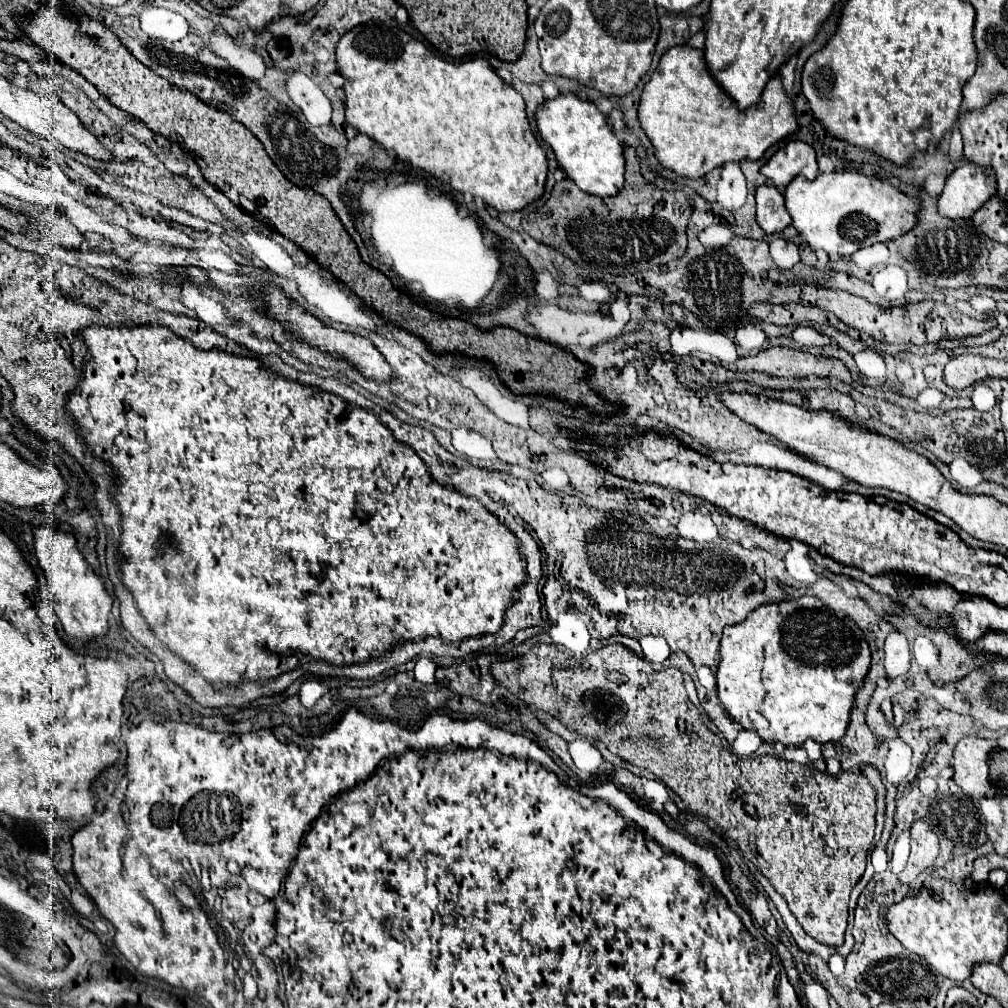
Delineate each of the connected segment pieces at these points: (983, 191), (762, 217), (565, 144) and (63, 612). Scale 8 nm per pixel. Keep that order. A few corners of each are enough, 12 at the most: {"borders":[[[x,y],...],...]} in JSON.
{"borders":[[[966,162],[938,198],[946,218],[972,218],[994,194],[994,174]],[[776,186],[756,188],[756,220],[766,234],[792,224]],[[576,94],[546,100],[538,136],[576,186],[614,196],[624,146]],[[54,524],[34,528],[38,564],[66,634],[108,632],[112,598]]]}

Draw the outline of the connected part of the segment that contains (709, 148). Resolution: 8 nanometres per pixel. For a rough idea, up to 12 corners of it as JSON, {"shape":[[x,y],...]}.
{"shape":[[666,50],[638,118],[662,166],[702,178],[798,130],[776,72],[746,110],[704,50]]}

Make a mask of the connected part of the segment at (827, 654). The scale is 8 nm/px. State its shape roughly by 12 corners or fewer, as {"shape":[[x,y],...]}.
{"shape":[[806,594],[726,626],[730,718],[762,740],[840,740],[864,632]]}

